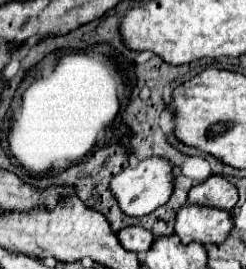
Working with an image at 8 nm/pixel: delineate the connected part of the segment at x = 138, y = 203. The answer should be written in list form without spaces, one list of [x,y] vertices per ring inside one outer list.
[[[148,157],[140,161],[136,167],[124,169],[120,175],[112,179],[112,193],[118,199],[118,205],[126,215],[142,217],[164,205],[174,193],[174,167],[166,157]]]

